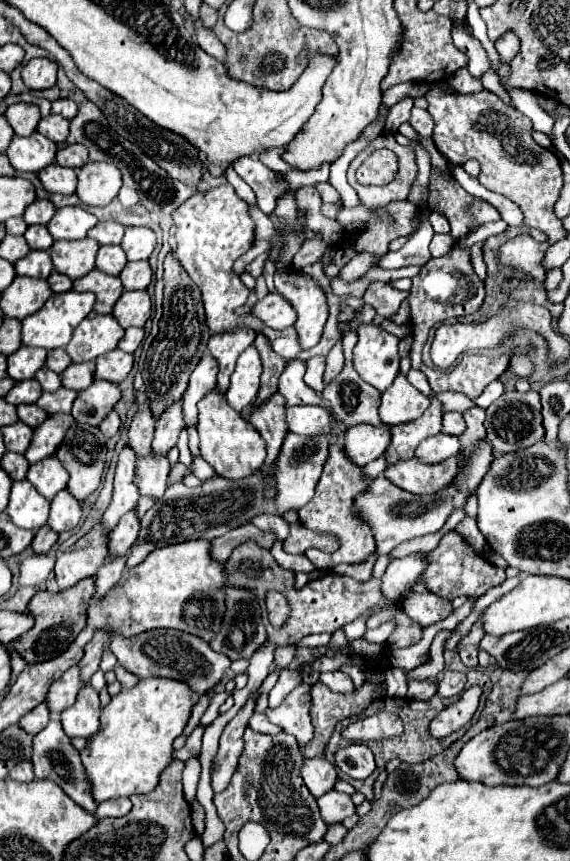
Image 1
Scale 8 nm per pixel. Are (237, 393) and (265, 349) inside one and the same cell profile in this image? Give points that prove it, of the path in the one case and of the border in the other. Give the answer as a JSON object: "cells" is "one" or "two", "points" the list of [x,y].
{"cells":"two","points":[[254,344],[255,347],[259,350],[260,360],[262,363],[260,389],[255,400],[255,403]]}

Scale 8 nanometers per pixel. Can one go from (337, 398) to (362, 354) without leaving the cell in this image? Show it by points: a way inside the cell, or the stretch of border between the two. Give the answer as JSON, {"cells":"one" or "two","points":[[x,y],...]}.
{"cells":"two","points":[[355,329],[358,341],[352,350],[353,367],[369,385],[376,387],[382,392]]}

